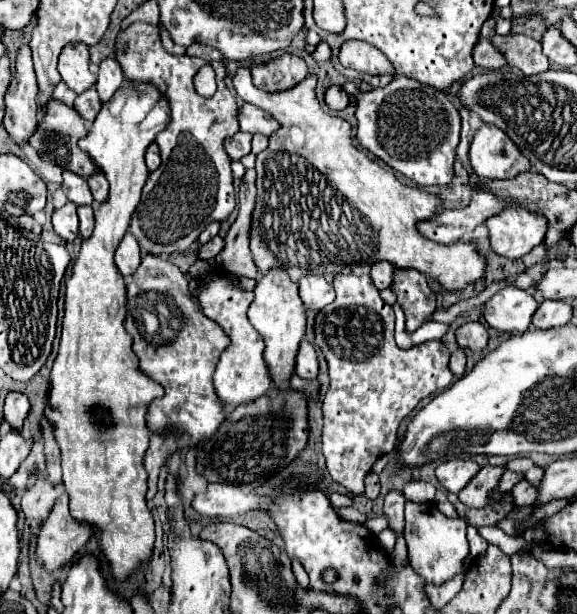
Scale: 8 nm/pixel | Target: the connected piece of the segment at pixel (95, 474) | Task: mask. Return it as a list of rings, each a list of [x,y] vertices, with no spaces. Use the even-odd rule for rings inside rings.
[[[124,81],[124,85],[120,87],[118,95],[124,93],[124,89],[130,89],[130,95],[126,97],[126,103],[122,105],[122,111],[120,111],[118,115],[112,115],[112,113],[110,113],[110,103],[112,103],[114,99],[110,99],[108,103],[104,103],[102,109],[100,109],[100,113],[98,113],[98,117],[96,117],[96,121],[92,123],[88,135],[86,135],[84,139],[78,141],[78,145],[92,157],[92,161],[96,163],[96,167],[102,169],[104,177],[106,177],[108,183],[110,183],[110,189],[108,189],[106,203],[100,203],[98,209],[94,211],[94,213],[96,213],[96,227],[94,227],[94,233],[92,233],[88,239],[82,241],[80,253],[78,253],[78,257],[76,257],[76,261],[74,261],[74,265],[72,265],[72,275],[70,275],[70,279],[66,281],[66,299],[64,299],[64,309],[66,309],[66,311],[64,311],[64,321],[62,321],[60,351],[58,351],[58,357],[56,357],[56,361],[54,361],[54,365],[52,365],[52,373],[50,373],[50,383],[52,383],[52,387],[50,387],[50,395],[48,395],[48,407],[46,407],[46,411],[44,411],[46,417],[54,423],[56,441],[58,441],[58,445],[60,445],[60,453],[62,453],[62,471],[64,471],[62,481],[64,481],[64,487],[66,487],[66,491],[68,491],[68,495],[70,495],[70,513],[72,513],[72,517],[74,517],[76,521],[82,521],[82,523],[86,523],[86,525],[90,525],[90,527],[94,527],[94,529],[98,531],[98,545],[100,545],[102,557],[106,559],[108,569],[110,569],[110,575],[112,575],[112,579],[114,579],[116,583],[126,581],[132,573],[136,573],[136,571],[138,571],[142,565],[146,565],[146,561],[150,561],[150,557],[152,557],[152,549],[154,549],[154,519],[152,519],[152,513],[150,513],[150,509],[148,509],[148,505],[146,505],[146,479],[148,479],[148,475],[146,475],[146,469],[144,469],[142,459],[144,459],[144,453],[146,453],[146,449],[148,449],[148,445],[150,445],[150,435],[152,435],[152,431],[148,429],[148,423],[146,423],[148,405],[150,405],[152,399],[164,395],[162,385],[156,383],[154,379],[150,379],[146,373],[140,371],[140,367],[138,367],[138,357],[136,357],[134,351],[132,351],[132,335],[124,331],[124,319],[126,319],[126,315],[124,315],[124,305],[126,305],[126,283],[124,283],[124,277],[122,277],[122,273],[118,271],[118,267],[114,267],[114,251],[116,251],[118,243],[122,241],[122,237],[124,237],[124,233],[126,233],[126,229],[128,229],[128,225],[130,225],[130,215],[134,213],[134,209],[136,209],[136,205],[138,205],[138,201],[140,201],[140,193],[142,193],[142,187],[144,187],[146,177],[148,177],[148,167],[146,167],[146,163],[144,163],[144,151],[146,151],[146,147],[154,141],[156,133],[162,129],[162,125],[158,125],[158,127],[152,127],[152,129],[148,129],[148,131],[140,131],[140,129],[138,129],[138,123],[148,115],[148,111],[150,111],[154,105],[166,107],[166,99],[164,99],[164,97],[158,93],[158,89],[152,87],[150,83],[132,83],[132,81]]]

